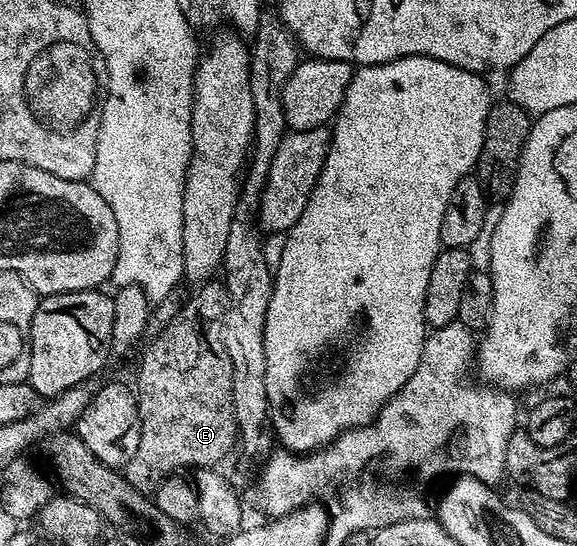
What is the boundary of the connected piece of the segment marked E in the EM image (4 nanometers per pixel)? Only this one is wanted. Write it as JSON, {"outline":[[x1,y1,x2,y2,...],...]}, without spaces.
{"outline":[[190,301,185,304,184,310,181,312,180,317,175,317,170,320,169,323,165,324,161,328,162,332,159,333,158,336,155,337,154,340,150,343,150,348,147,349,146,352,142,355,142,364,138,367,138,387,136,386,136,394,138,396,138,412,140,413,140,421,142,424,140,425,140,445,136,448,136,454,133,455,132,461,128,461,124,468,124,474,126,476,126,480,130,482,136,489,140,489,141,491,145,491,147,493,153,493,158,490,160,484,162,484,169,475,175,474,179,469,186,469,182,467,194,467,193,469,210,469,215,465,214,463,218,463,222,458,225,457,226,454,229,453,230,450,235,450,236,444,238,443,238,426,236,425,236,417,234,416,234,406,232,405,232,361,230,360,230,355,226,352,226,339,224,338,223,332,220,329,212,329,212,331,208,331,210,335,204,335,204,327,206,327,206,321,208,319,204,319,204,315,202,315,202,311,198,309,197,305,194,302]]}

